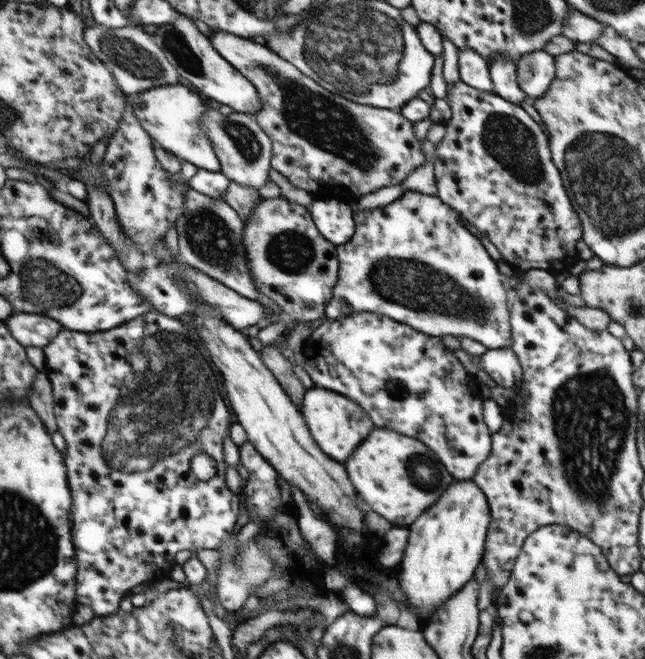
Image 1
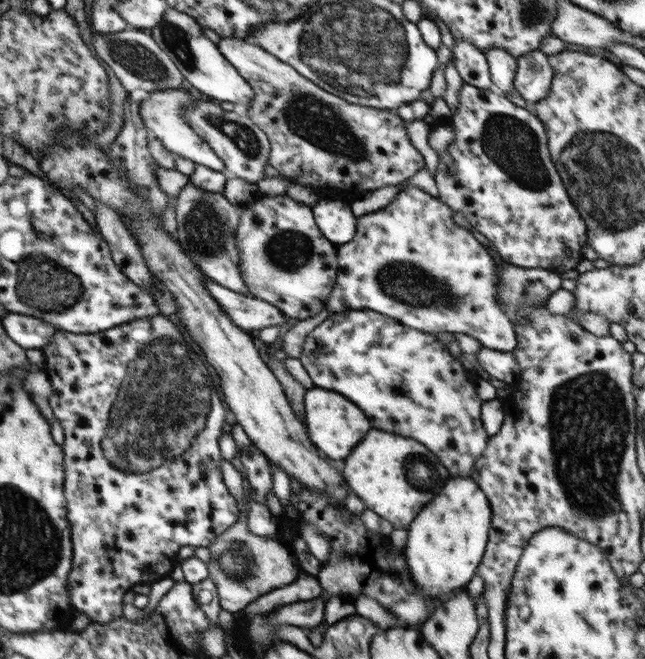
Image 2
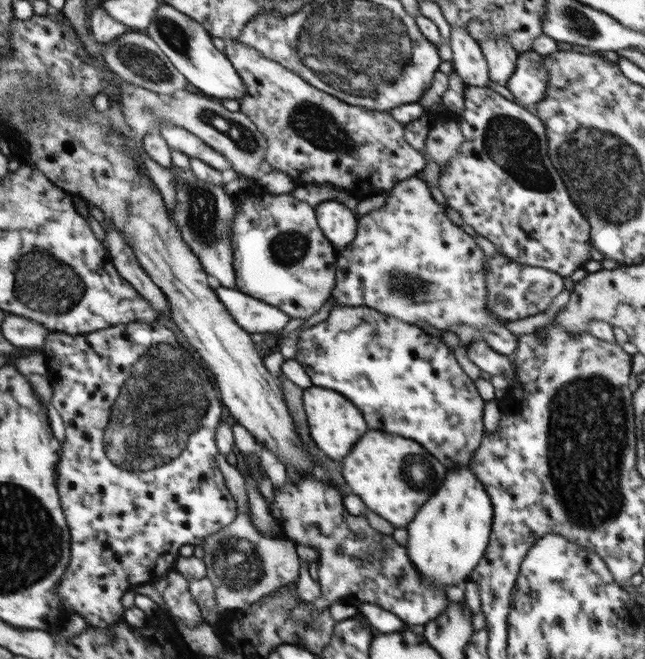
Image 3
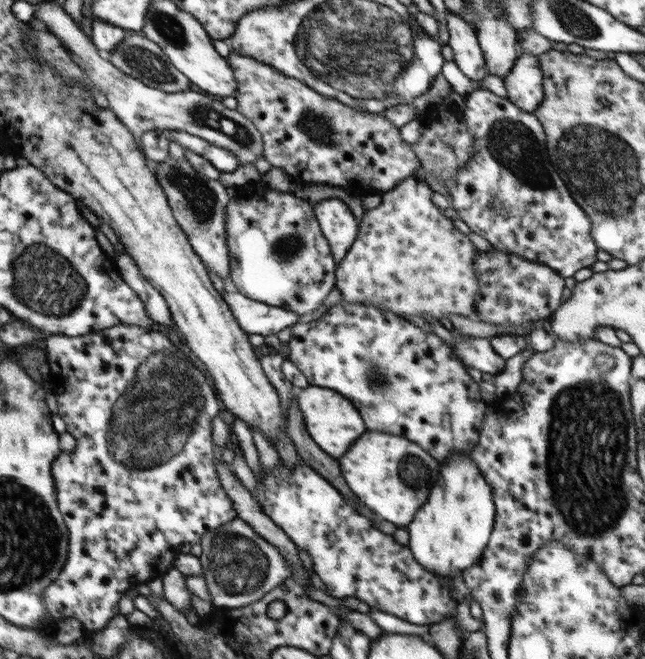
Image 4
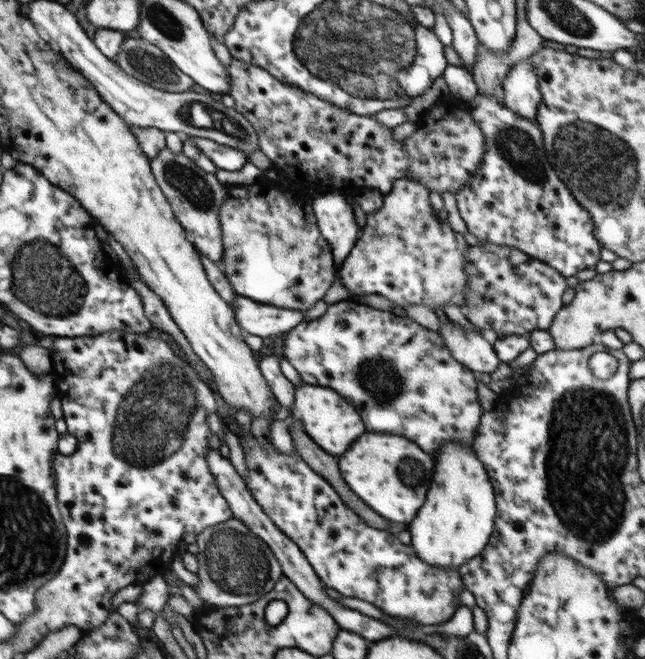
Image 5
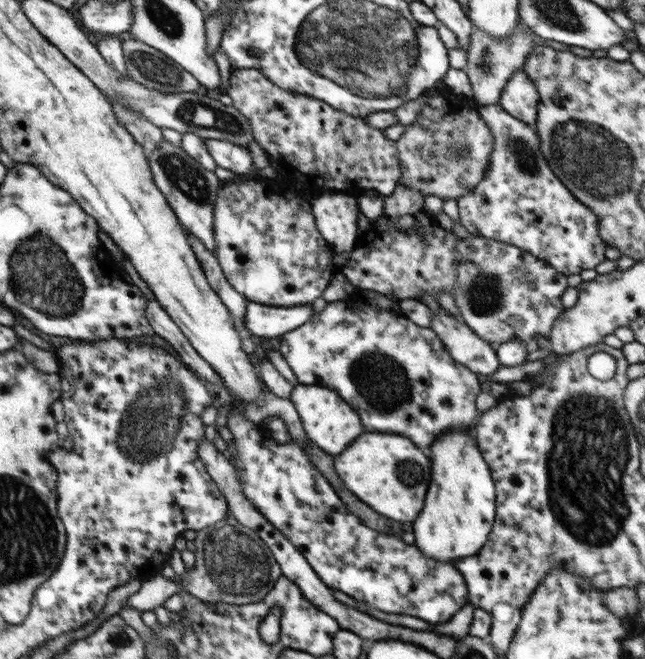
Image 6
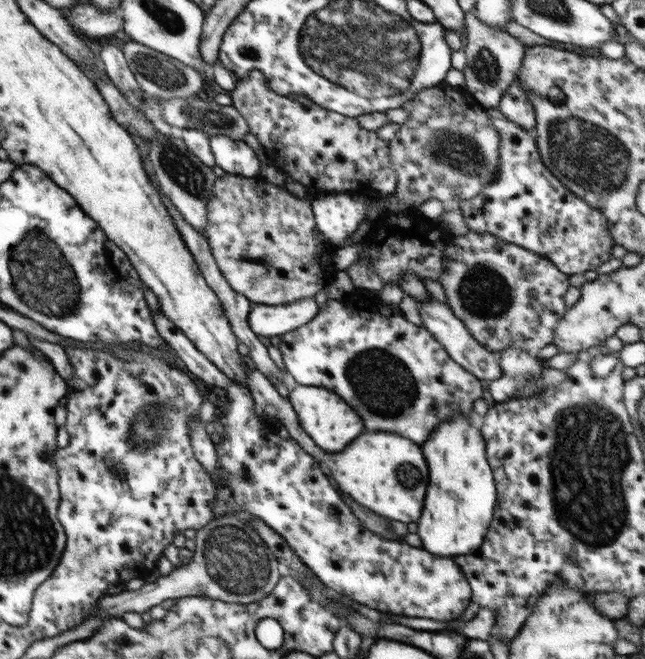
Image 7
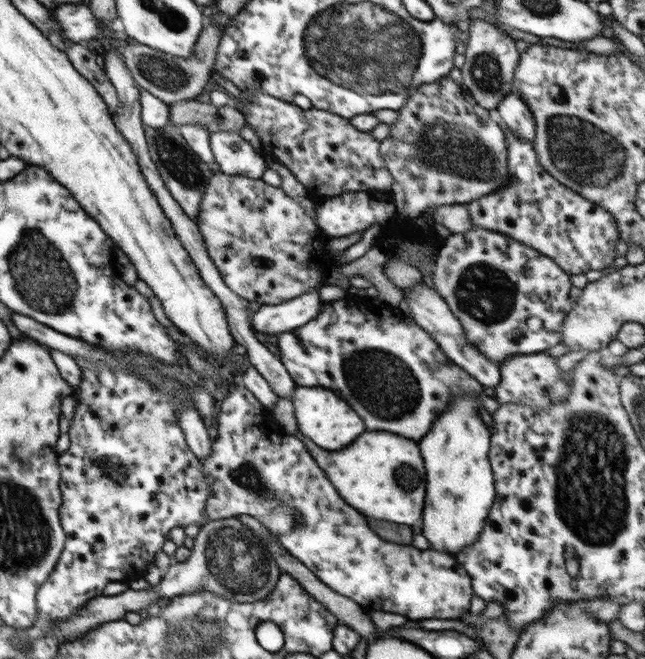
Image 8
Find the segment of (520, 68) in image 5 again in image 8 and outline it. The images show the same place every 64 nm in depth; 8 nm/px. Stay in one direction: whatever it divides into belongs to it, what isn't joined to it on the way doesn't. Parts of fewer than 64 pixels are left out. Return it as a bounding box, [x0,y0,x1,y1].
[495,90,534,141]

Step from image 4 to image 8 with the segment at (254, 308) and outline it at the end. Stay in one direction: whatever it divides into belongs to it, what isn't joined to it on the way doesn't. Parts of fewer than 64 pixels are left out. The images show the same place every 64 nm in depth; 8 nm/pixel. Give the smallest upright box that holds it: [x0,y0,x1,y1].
[251,290,322,338]

